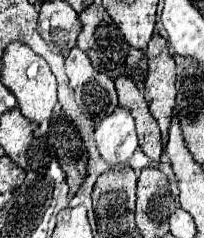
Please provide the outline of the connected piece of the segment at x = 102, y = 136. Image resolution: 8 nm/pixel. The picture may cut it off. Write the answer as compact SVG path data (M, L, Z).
M115 109L99 123L95 133L97 149L109 165L125 165L137 149L135 121L127 109Z

